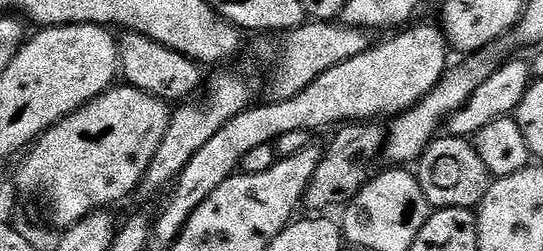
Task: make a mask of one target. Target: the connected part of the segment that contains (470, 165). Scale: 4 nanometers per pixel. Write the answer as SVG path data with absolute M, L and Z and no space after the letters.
M450 134L433 140L416 164L415 174L423 189L423 197L427 197L429 206L433 209L442 207L476 209L480 207L491 182L487 165L483 165L472 142L469 139L458 139L456 135Z

